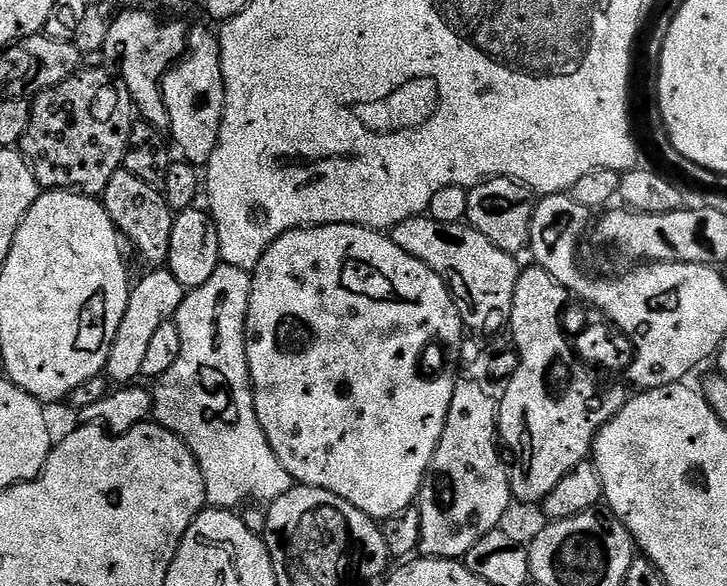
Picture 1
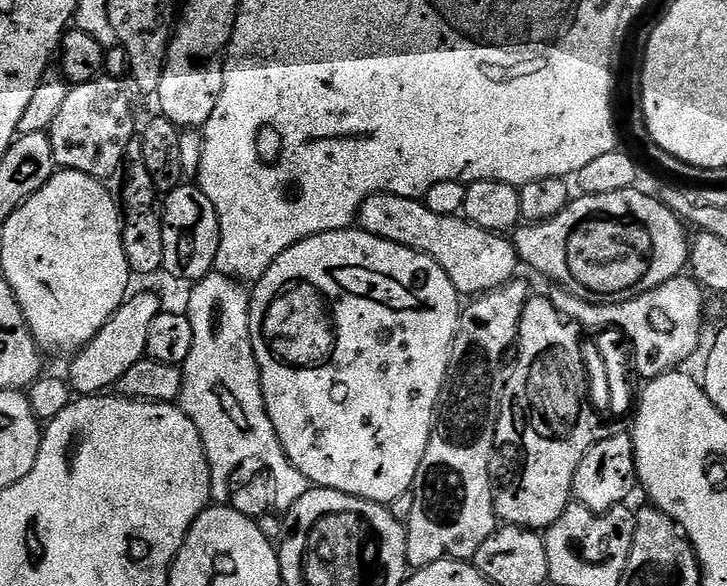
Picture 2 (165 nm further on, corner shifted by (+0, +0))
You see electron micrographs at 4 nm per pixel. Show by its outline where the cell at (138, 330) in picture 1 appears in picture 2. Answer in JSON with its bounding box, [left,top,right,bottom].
[66,292,162,397]

